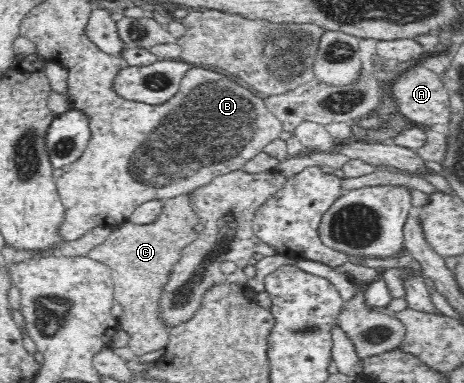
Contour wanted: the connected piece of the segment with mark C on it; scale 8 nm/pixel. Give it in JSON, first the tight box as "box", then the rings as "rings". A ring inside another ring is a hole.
{"box":[87,194,200,355],"rings":[[[189,194],[164,199],[163,203],[162,213],[153,223],[137,225],[124,222],[121,229],[112,229],[103,242],[93,246],[87,253],[91,259],[108,265],[113,271],[113,297],[123,307],[124,313],[123,317],[118,318],[119,329],[127,332],[128,346],[135,355],[143,355],[168,344],[169,327],[159,318],[159,297],[167,285],[171,267],[179,261],[183,249],[193,243],[198,234],[193,227],[200,221],[190,205]]]}

